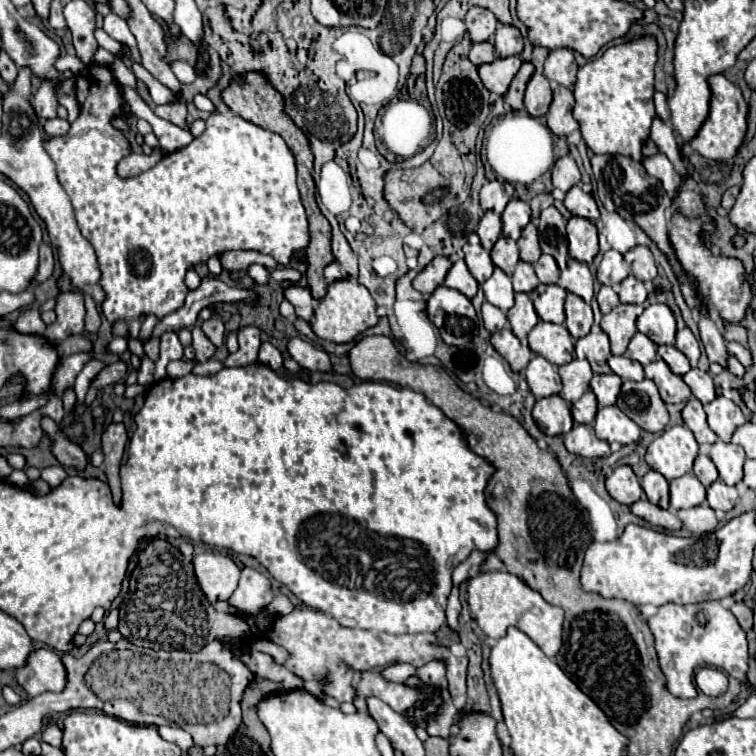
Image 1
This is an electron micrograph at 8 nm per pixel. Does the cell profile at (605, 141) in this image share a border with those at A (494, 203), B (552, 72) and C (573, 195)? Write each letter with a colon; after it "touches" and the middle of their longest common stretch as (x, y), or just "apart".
A: apart
B: touches (576, 77)
C: apart

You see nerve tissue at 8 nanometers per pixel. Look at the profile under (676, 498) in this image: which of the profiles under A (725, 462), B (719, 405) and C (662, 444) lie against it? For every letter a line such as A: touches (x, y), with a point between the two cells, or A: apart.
A: apart
B: apart
C: touches (680, 476)

